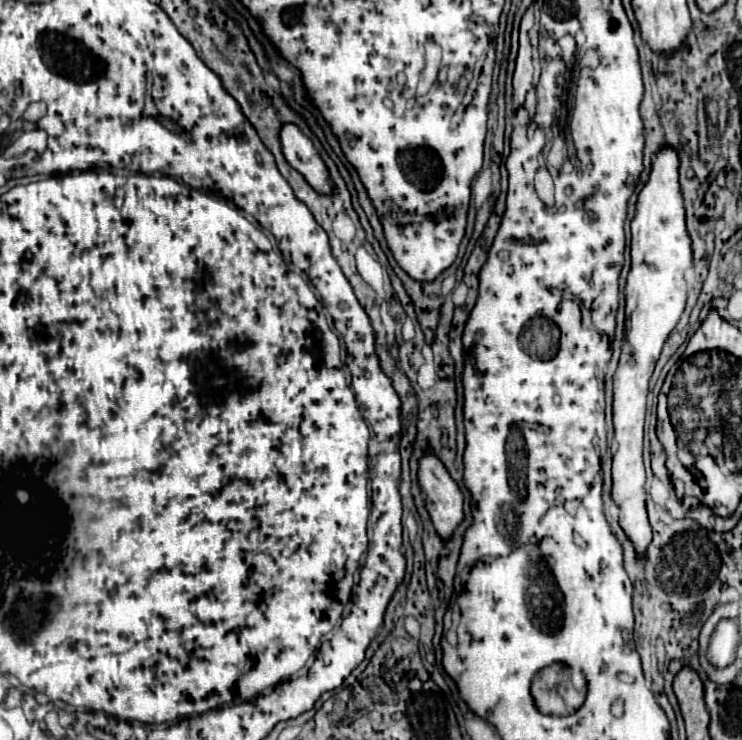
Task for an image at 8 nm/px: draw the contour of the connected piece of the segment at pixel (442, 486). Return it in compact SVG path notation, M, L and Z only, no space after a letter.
M432 452L420 460L418 480L422 492L426 492L426 510L434 528L438 536L448 542L464 520L464 494Z

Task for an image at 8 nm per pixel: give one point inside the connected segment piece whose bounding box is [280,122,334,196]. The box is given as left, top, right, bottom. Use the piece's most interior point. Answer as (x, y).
(296, 146)

